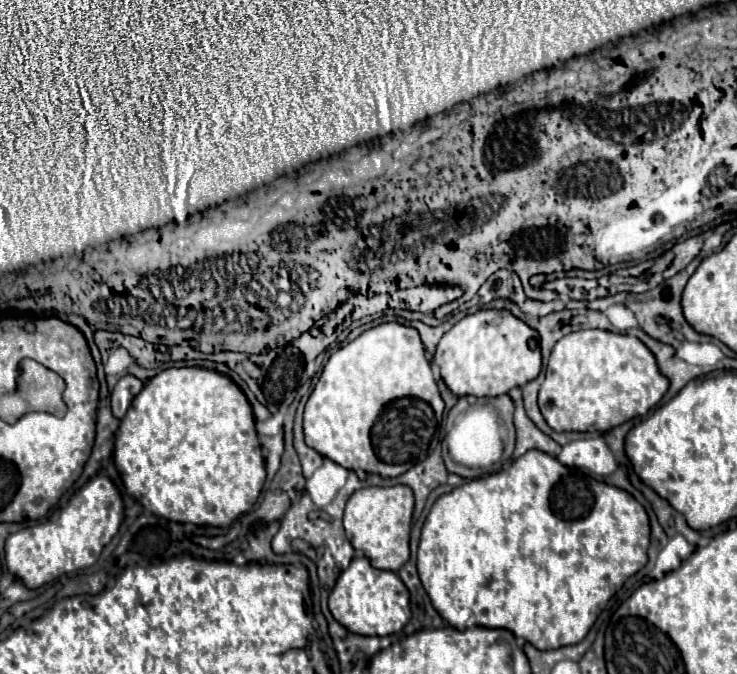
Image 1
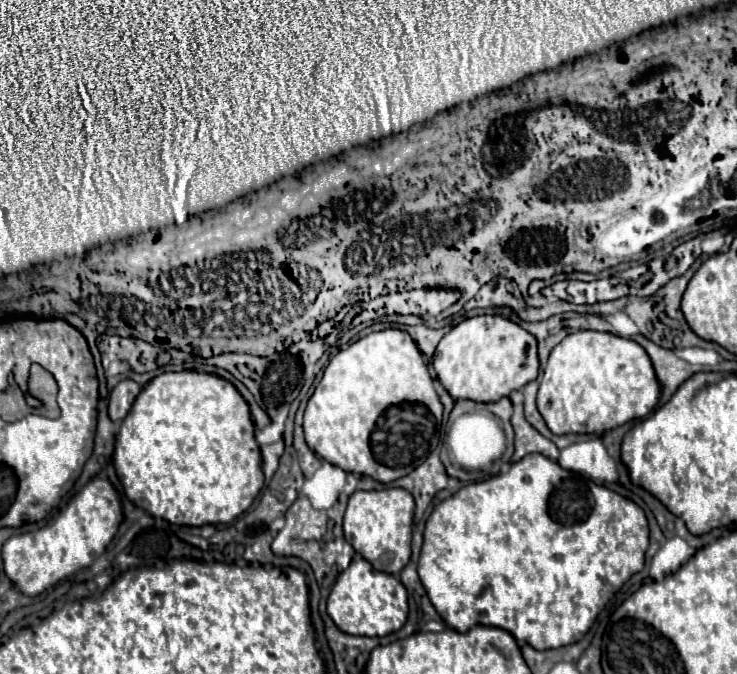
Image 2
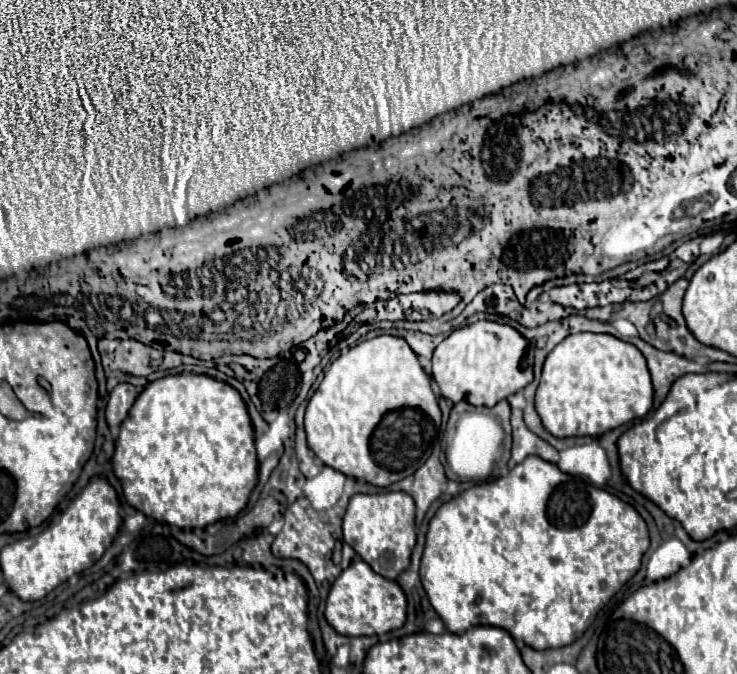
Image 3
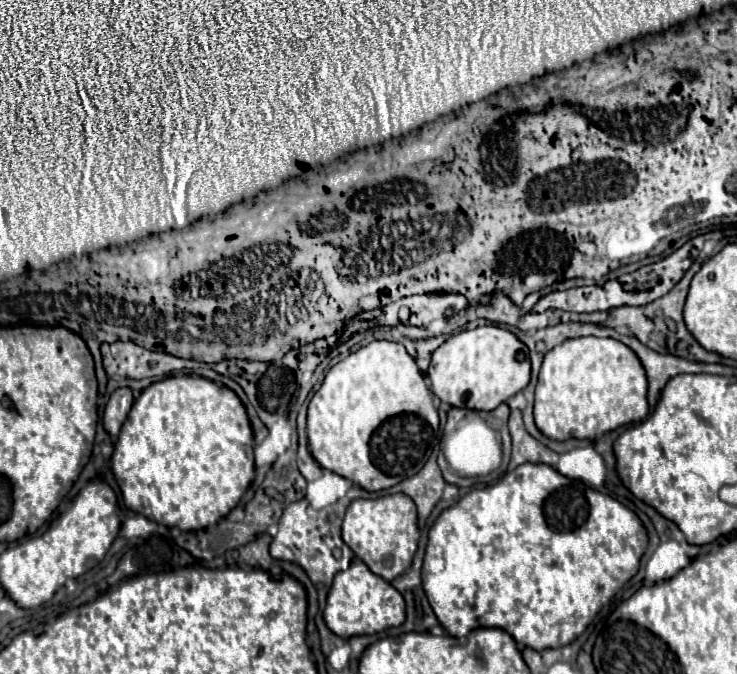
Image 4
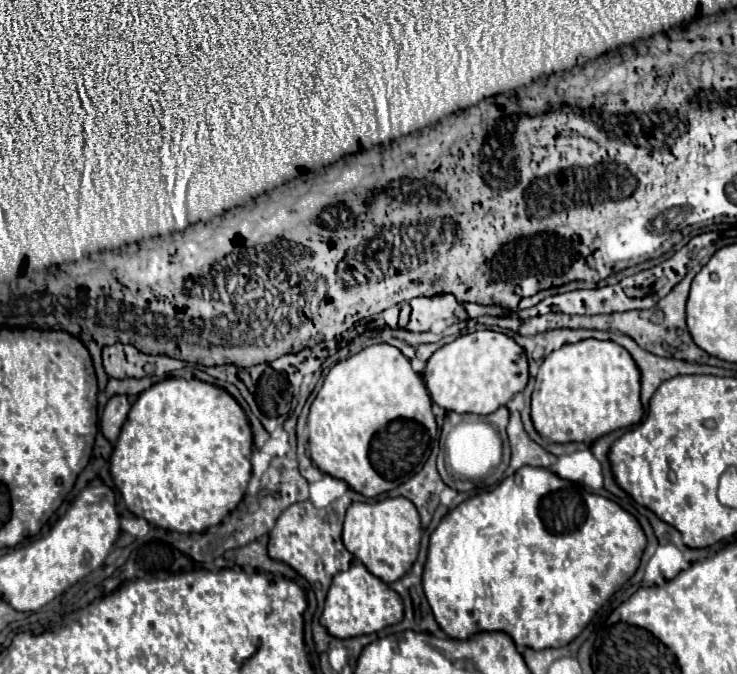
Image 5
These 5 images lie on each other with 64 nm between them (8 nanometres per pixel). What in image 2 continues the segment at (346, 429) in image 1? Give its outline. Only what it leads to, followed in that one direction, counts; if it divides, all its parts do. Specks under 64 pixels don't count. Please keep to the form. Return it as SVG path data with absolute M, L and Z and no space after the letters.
M382 330L382 332L374 332L366 338L356 340L354 344L350 344L346 350L340 350L330 364L324 370L322 380L318 382L314 394L308 400L306 412L304 412L304 434L306 434L306 444L326 462L336 464L338 468L342 468L344 472L352 472L352 474L364 474L370 476L382 484L390 484L402 476L408 476L408 472L412 472L412 468L418 468L430 454L430 440L436 434L436 428L440 426L442 420L442 404L438 400L438 394L432 386L432 376L428 374L428 366L424 362L424 356L420 354L420 350L416 348L416 344L412 342L412 338L404 332L404 330Z

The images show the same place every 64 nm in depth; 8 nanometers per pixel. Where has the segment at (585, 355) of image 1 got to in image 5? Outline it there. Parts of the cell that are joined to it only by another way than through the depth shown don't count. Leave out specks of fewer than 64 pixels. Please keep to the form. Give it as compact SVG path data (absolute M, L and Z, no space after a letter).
M582 340L576 344L564 344L560 350L548 354L538 370L536 388L532 392L532 422L540 436L548 438L556 444L566 442L586 442L592 444L604 434L614 430L634 426L642 420L642 404L640 404L640 372L632 356L626 348L616 342L600 342L600 340Z

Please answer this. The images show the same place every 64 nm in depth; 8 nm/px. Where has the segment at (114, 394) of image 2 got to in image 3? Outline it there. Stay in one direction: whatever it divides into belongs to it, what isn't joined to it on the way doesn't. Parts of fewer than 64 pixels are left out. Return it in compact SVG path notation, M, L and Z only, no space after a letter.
M118 384L108 398L108 406L106 406L106 422L112 430L116 430L122 420L128 416L134 400L136 400L138 392L132 384Z

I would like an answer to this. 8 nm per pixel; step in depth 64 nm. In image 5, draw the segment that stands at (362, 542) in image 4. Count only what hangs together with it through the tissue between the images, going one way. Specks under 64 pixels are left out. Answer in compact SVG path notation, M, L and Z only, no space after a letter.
M402 496L372 504L356 502L346 512L342 542L346 550L354 554L376 578L384 580L386 584L396 582L412 568L418 556L420 514L416 512L416 506Z

